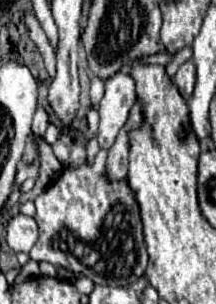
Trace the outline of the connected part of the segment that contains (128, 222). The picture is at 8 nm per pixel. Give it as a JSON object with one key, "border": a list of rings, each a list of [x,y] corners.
{"border":[[[99,150],[93,166],[65,170],[51,188],[35,198],[39,240],[29,258],[83,274],[95,284],[125,286],[145,274],[147,250],[133,192],[125,180],[109,182],[105,178],[105,162],[107,150]]]}

